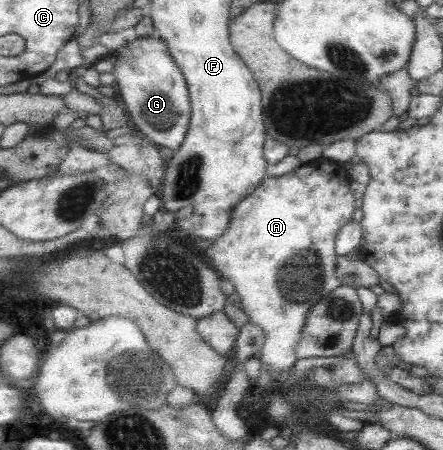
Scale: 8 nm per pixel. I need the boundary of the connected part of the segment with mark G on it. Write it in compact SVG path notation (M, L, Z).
M141 36L127 44L123 52L113 52L109 58L113 65L115 98L123 105L133 132L151 144L175 152L187 132L190 104L184 78L169 56L167 46L153 36Z

